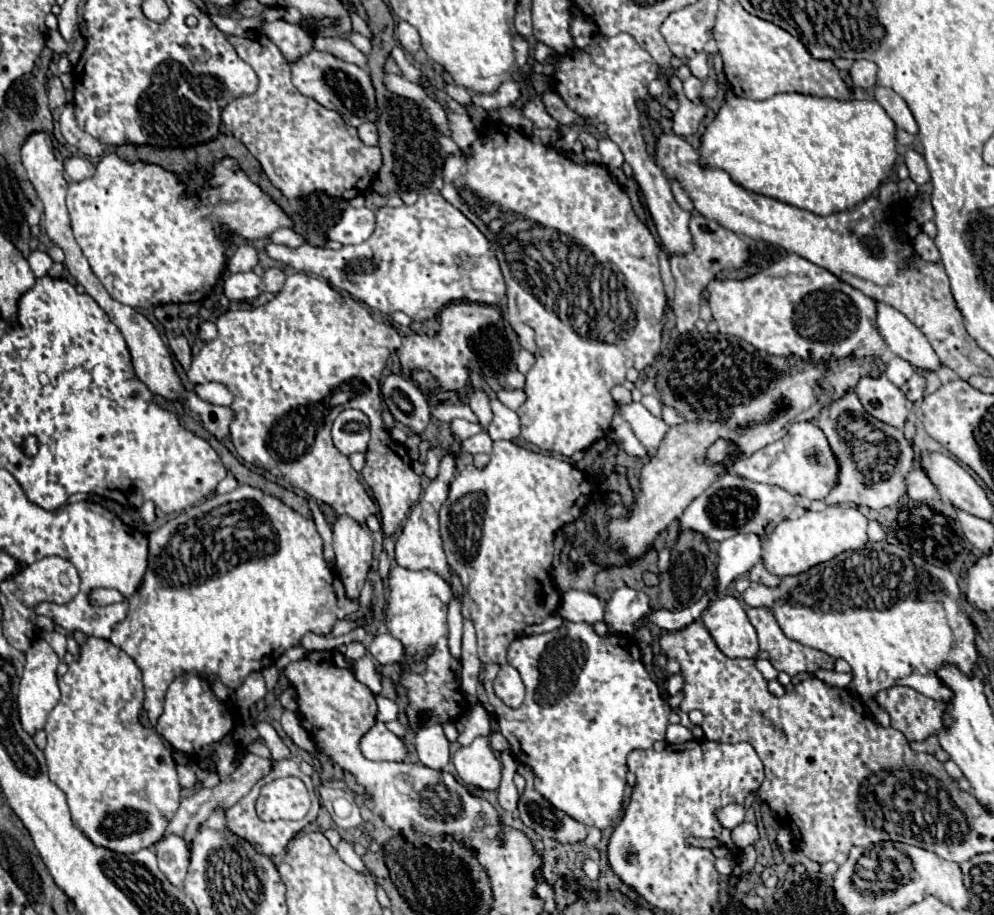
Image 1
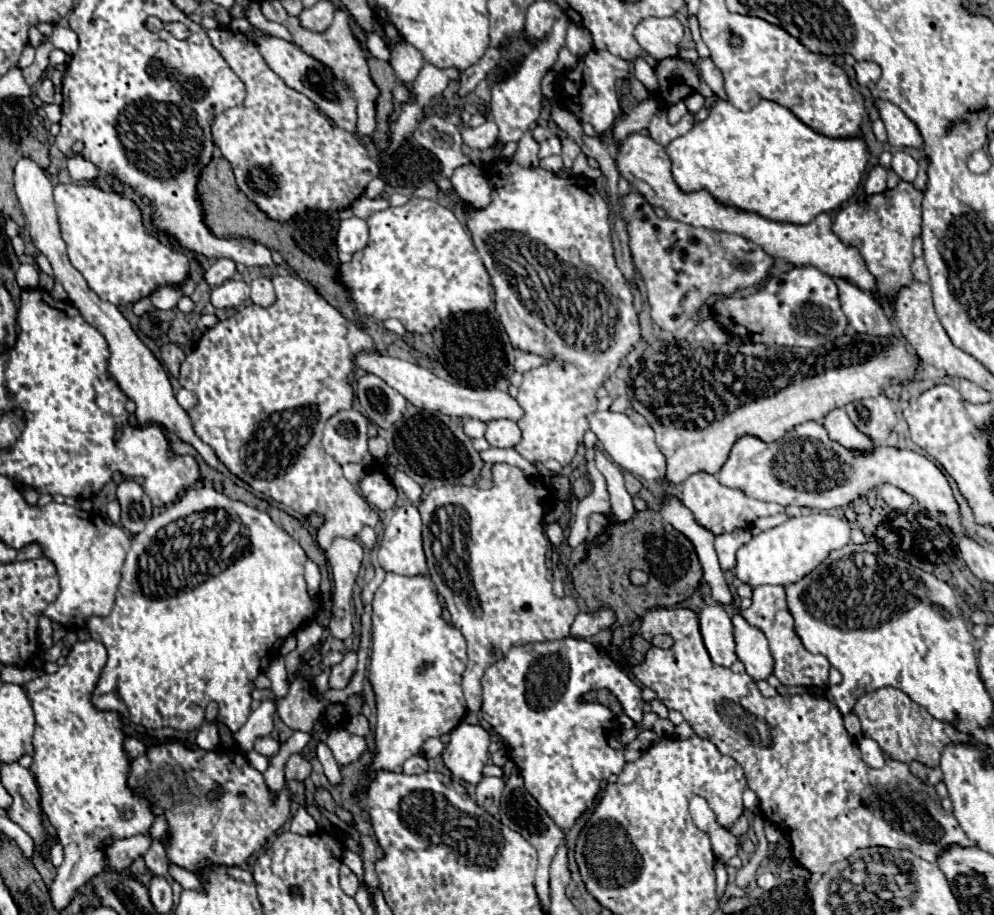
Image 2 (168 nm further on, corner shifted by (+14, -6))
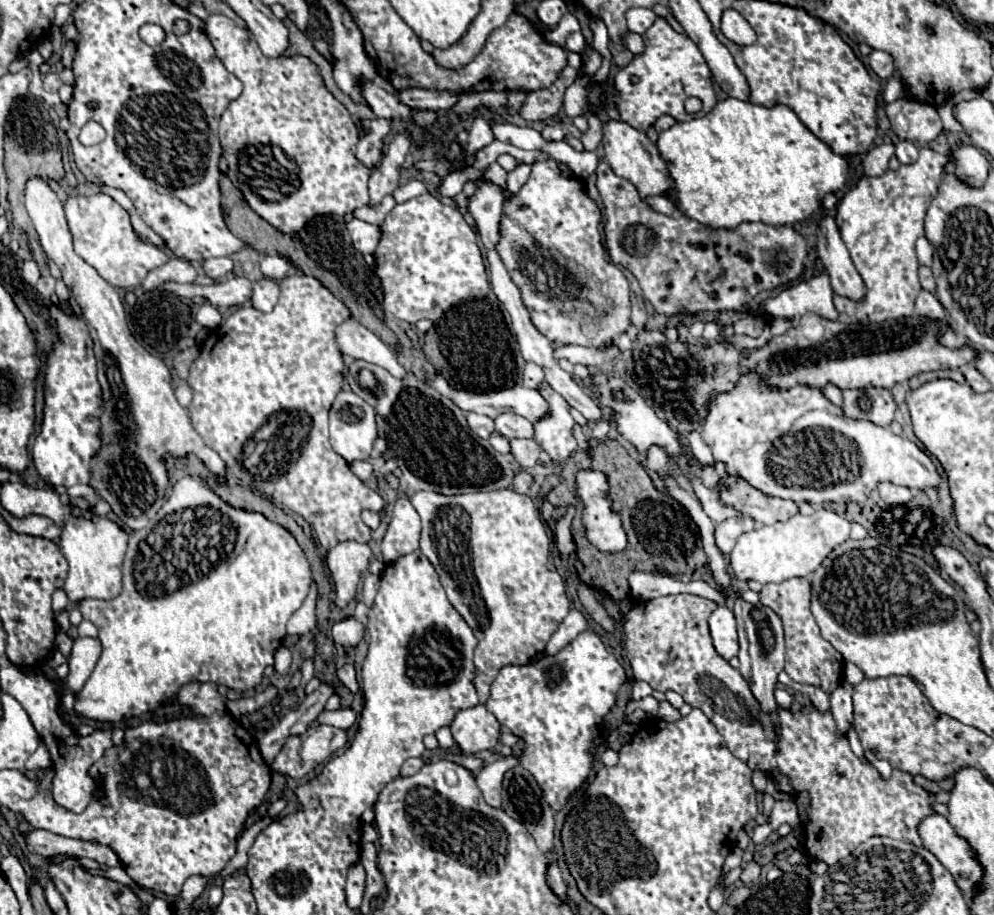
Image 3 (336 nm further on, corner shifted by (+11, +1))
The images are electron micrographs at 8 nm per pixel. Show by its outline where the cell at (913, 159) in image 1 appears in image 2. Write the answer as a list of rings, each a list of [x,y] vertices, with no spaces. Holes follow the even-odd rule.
[[[898,150],[892,156],[892,170],[906,182],[914,182],[916,172],[918,172],[918,162],[904,150]]]

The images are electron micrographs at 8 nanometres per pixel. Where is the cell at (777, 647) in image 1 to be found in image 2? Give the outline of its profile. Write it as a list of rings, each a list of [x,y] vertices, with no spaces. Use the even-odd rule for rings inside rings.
[[[756,586],[754,596],[752,596],[752,606],[748,610],[742,610],[742,616],[746,616],[746,620],[750,620],[750,624],[758,624],[758,628],[762,628],[762,632],[766,632],[766,638],[770,640],[772,656],[776,660],[774,676],[778,676],[778,680],[784,686],[806,686],[806,688],[812,686],[812,688],[822,688],[822,690],[826,690],[830,686],[830,682],[828,682],[830,662],[826,656],[810,654],[802,646],[800,636],[794,630],[794,618],[788,610],[784,586]]]

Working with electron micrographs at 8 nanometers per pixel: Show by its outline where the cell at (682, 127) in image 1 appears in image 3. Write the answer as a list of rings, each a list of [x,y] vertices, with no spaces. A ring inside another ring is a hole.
[[[627,33],[627,49],[637,55],[637,53],[645,53],[645,43],[643,37],[637,33]]]

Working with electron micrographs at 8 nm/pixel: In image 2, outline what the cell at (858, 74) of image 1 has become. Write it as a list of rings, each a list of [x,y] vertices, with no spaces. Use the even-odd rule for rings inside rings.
[[[856,62],[854,70],[856,70],[856,80],[858,80],[858,84],[860,84],[860,86],[868,86],[868,88],[878,82],[880,72],[882,72],[880,66],[874,64],[874,62]]]

